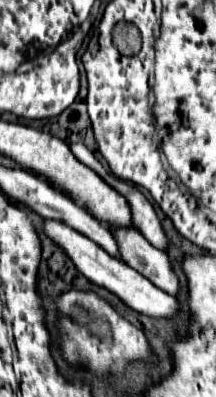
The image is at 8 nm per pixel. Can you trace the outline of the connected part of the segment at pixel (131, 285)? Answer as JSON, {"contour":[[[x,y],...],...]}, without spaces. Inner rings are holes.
{"contour":[[[45,220],[45,232],[47,232],[47,236],[55,244],[59,244],[69,254],[69,258],[75,262],[75,266],[79,268],[79,272],[83,272],[93,284],[103,286],[109,292],[117,294],[133,310],[137,310],[141,314],[147,314],[151,318],[175,318],[177,316],[179,306],[177,306],[177,300],[173,296],[169,296],[163,290],[159,290],[157,286],[153,286],[149,280],[145,280],[141,274],[137,274],[137,270],[129,268],[119,258],[113,258],[113,256],[105,254],[105,250],[101,250],[89,238],[81,236],[77,230],[69,228],[69,226],[61,224],[61,222],[55,222],[55,220]]]}

